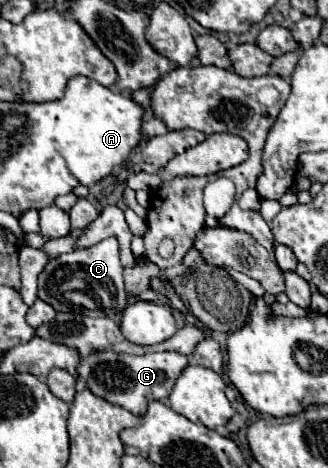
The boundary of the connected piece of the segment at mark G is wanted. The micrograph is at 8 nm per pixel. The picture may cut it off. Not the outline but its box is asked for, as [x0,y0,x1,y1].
[76,351,188,417]

